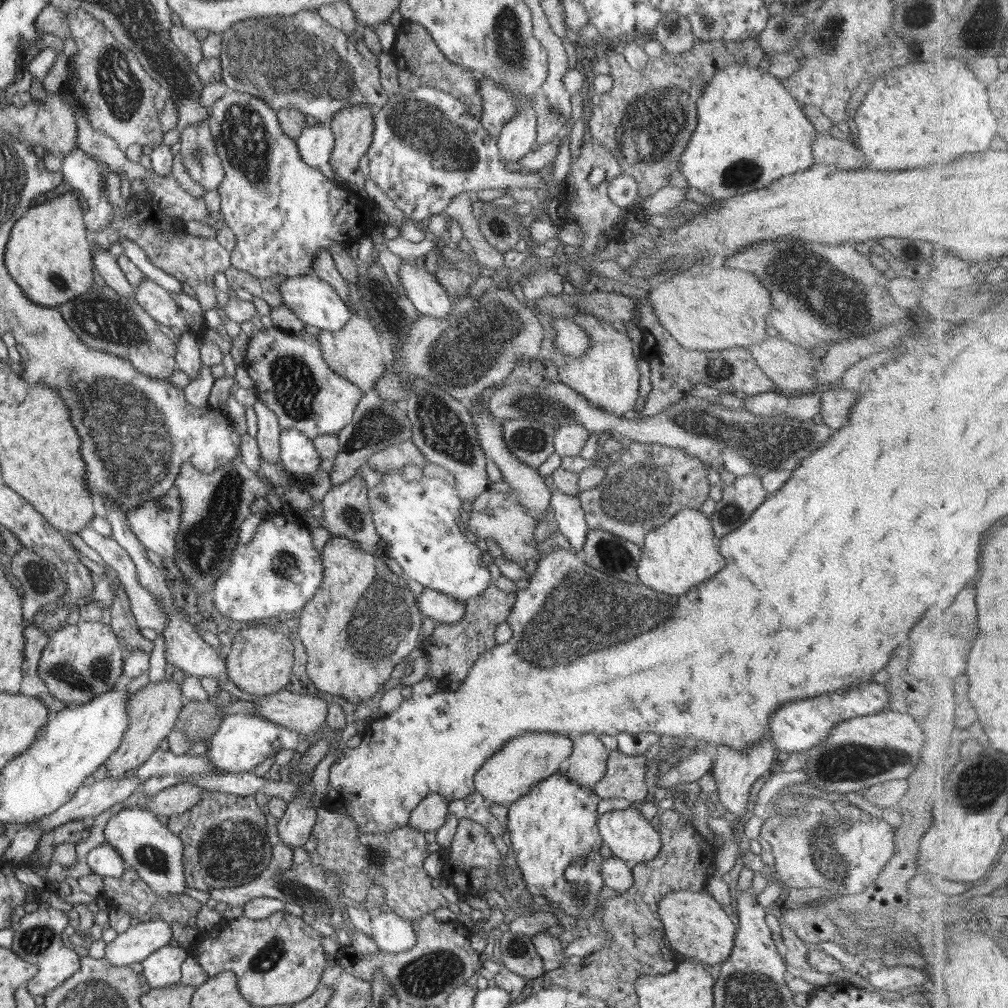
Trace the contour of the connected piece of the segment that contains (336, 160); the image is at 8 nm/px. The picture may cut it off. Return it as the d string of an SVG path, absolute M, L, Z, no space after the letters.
M368 105L344 107L336 111L329 124L334 136L333 150L329 159L331 170L347 183L347 189L355 192L364 201L372 199L364 190L366 177L360 171L359 161L362 156L367 154L370 144L373 142L374 113L374 108L370 108Z

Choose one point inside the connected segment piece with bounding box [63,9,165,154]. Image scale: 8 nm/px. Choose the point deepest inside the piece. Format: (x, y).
(108, 78)

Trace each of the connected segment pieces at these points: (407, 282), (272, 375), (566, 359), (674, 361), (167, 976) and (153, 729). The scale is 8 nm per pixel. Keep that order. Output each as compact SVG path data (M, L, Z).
M402 261L400 270L398 270L398 276L407 292L407 297L422 315L444 318L451 311L452 300L447 290L438 282L431 265L420 262L418 264L410 264Z
M276 326L262 328L253 338L249 338L246 352L242 364L255 382L257 398L276 414L281 430L294 429L314 439L325 434L338 435L351 423L363 392L359 386L328 366L323 359L318 336L304 331L283 331Z
M542 311L537 312L537 315L546 334L548 334L541 342L542 351L558 367L558 374L562 383L581 394L592 405L606 412L622 416L625 412L634 409L638 400L640 373L636 367L637 358L634 357L632 340L626 332L622 334L620 344L614 344L614 346L610 344L604 348L589 348L584 356L567 356L567 354L561 354L559 348L553 346L552 338L554 338L555 332L551 328L552 317Z
M650 304L639 305L639 328L644 337L642 339L642 358L648 361L651 368L652 390L644 402L642 416L654 416L670 409L688 394L694 393L694 385L703 382L712 386L724 396L730 393L747 396L758 396L760 392L770 392L774 382L758 367L751 356L748 347L733 347L720 351L695 350L681 348L677 340L660 323Z
M163 946L142 961L143 971L151 989L180 982L180 965L186 960L186 950Z
M167 672L162 682L150 682L129 697L129 725L124 733L120 747L105 762L110 772L107 777L119 779L125 777L128 770L138 769L143 762L157 749L160 743L173 732L173 726L185 703L180 685Z

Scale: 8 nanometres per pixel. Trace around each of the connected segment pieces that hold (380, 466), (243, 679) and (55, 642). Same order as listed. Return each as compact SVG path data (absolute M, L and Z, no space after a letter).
M411 441L387 446L367 459L367 464L380 472L392 468L403 469L411 462L415 462L420 468L423 468L428 462L427 458L418 451Z
M244 628L237 632L226 661L226 673L240 690L266 696L288 688L294 667L294 646L291 641L270 628Z
M79 621L78 624L68 625L49 638L41 655L37 671L39 678L46 685L47 692L69 705L81 705L91 701L91 698L110 690L123 677L125 651L122 641L112 631L110 624Z

